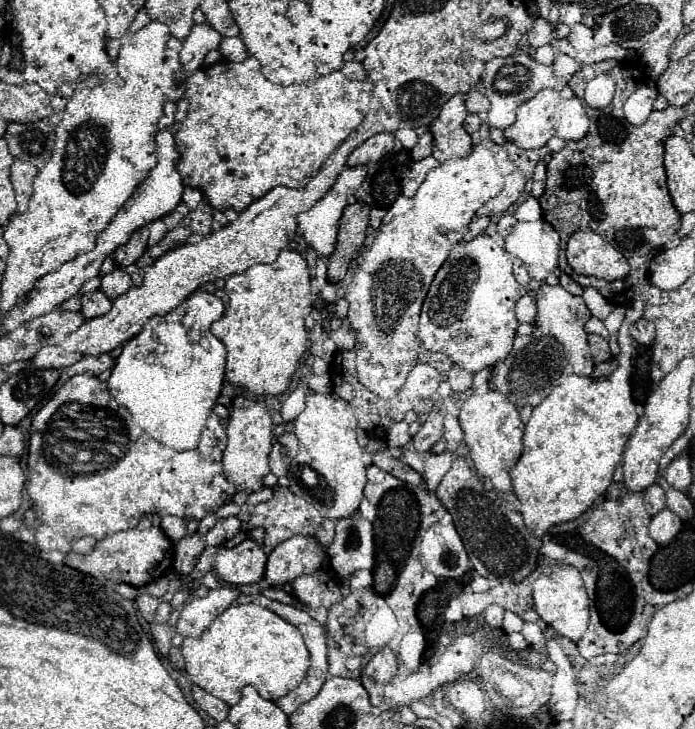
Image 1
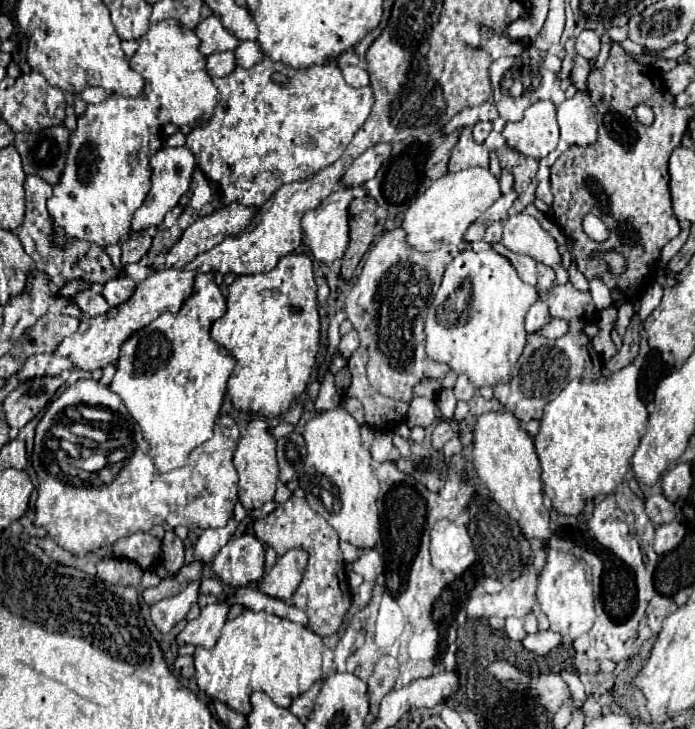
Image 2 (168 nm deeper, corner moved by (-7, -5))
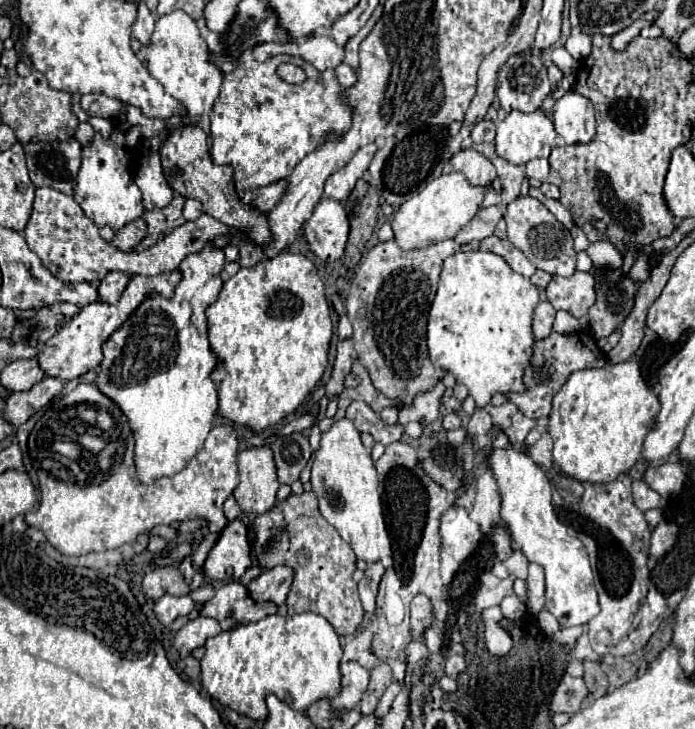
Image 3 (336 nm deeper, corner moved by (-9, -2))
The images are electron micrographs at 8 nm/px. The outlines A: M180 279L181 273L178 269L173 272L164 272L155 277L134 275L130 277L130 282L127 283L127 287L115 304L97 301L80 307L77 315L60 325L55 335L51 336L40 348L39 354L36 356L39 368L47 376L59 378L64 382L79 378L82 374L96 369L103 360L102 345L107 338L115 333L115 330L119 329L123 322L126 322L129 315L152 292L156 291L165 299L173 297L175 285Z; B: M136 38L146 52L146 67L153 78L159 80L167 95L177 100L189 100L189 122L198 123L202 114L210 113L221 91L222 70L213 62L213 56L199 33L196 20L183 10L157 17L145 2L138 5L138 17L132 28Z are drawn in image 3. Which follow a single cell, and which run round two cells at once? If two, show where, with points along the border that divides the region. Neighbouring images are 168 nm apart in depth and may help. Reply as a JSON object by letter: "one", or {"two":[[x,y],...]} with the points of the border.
{"A":"one","B":{"two":[[155,17],[153,31],[145,48]]}}

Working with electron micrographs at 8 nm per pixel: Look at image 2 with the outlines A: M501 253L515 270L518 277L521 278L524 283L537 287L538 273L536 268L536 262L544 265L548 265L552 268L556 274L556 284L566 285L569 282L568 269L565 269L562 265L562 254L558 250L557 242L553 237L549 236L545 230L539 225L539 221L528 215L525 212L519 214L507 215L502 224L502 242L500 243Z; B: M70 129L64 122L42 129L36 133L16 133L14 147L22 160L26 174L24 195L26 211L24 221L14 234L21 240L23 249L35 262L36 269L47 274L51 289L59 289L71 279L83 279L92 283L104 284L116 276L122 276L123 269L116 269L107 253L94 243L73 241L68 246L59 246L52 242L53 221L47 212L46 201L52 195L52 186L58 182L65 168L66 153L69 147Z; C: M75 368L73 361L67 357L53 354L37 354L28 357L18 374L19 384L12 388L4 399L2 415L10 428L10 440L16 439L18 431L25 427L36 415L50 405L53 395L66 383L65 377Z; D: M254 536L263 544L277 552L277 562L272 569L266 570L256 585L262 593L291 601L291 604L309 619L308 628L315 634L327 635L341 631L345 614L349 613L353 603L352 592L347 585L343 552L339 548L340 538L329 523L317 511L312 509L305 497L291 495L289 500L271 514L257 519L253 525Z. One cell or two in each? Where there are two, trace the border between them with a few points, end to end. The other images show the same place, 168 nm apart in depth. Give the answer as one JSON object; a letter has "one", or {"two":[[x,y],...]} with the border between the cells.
{"A":{"two":[[503,249],[509,248],[515,252],[530,256],[536,261]]},"B":{"two":[[26,176],[36,174],[52,185]]},"C":{"two":[[64,377],[61,375],[45,375],[20,382]]},"D":{"two":[[278,556],[292,547],[301,547],[308,553],[301,580],[291,600]]}}

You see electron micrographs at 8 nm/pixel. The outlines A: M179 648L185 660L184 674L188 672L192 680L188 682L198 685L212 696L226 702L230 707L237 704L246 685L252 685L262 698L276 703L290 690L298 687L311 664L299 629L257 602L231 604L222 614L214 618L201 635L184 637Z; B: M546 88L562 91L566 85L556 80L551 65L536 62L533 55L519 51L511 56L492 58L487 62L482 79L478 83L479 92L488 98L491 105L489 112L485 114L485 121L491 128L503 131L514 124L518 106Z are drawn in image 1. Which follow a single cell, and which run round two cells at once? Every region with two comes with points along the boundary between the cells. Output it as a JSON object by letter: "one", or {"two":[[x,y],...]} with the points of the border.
{"A":"one","B":"one"}

